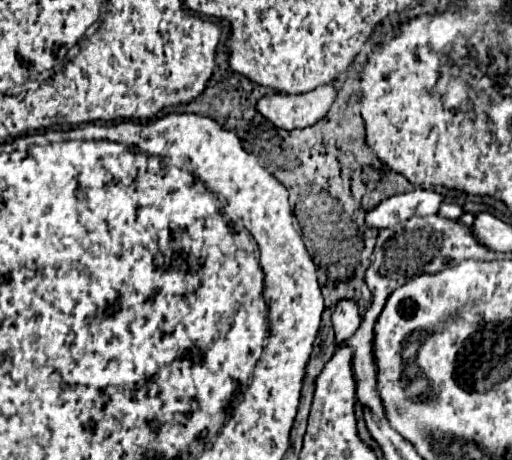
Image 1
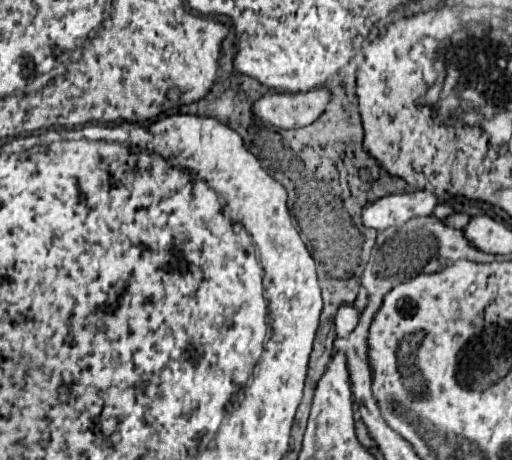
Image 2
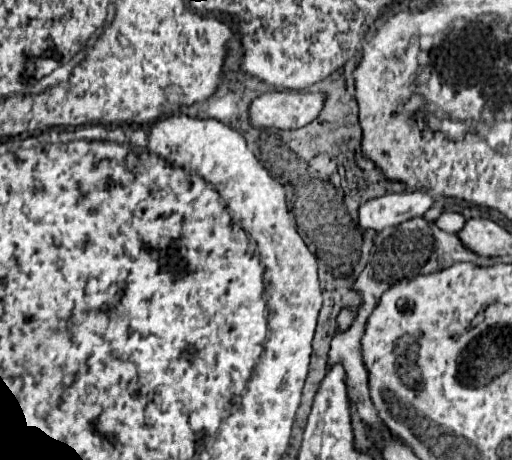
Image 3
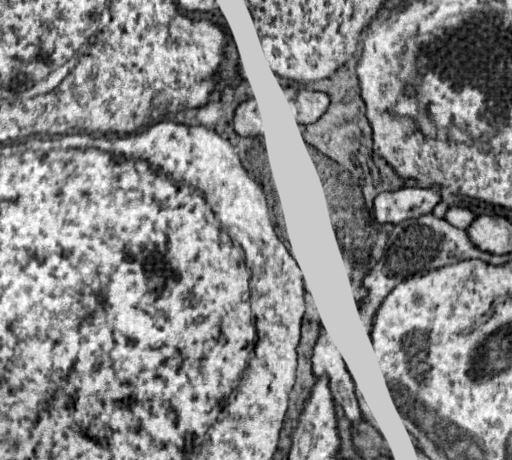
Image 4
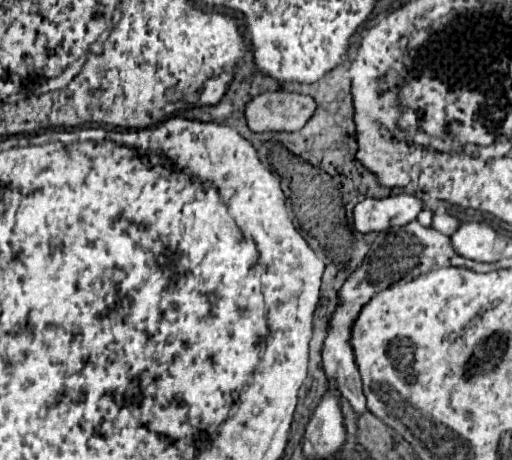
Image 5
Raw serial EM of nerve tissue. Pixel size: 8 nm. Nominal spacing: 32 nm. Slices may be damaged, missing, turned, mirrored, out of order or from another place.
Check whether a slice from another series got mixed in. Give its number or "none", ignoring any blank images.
none

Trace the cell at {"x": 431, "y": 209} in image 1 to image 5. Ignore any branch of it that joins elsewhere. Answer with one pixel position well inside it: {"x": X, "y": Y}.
{"x": 373, "y": 216}

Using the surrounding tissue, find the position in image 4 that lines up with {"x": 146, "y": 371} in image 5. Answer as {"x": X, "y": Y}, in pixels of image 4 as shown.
{"x": 134, "y": 376}

